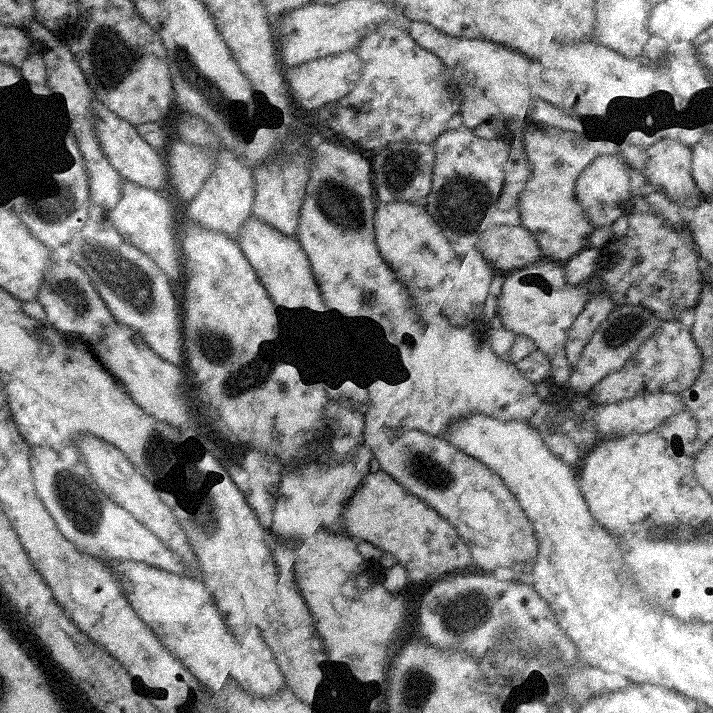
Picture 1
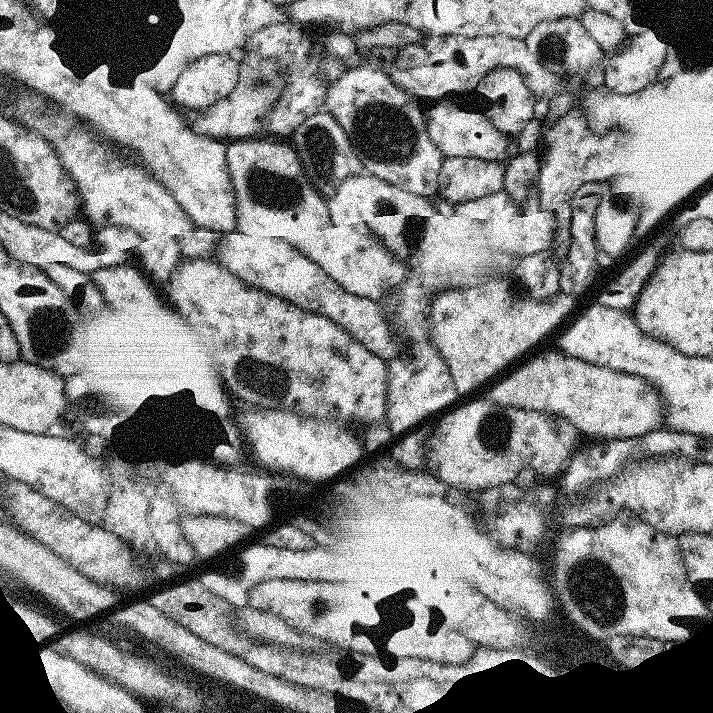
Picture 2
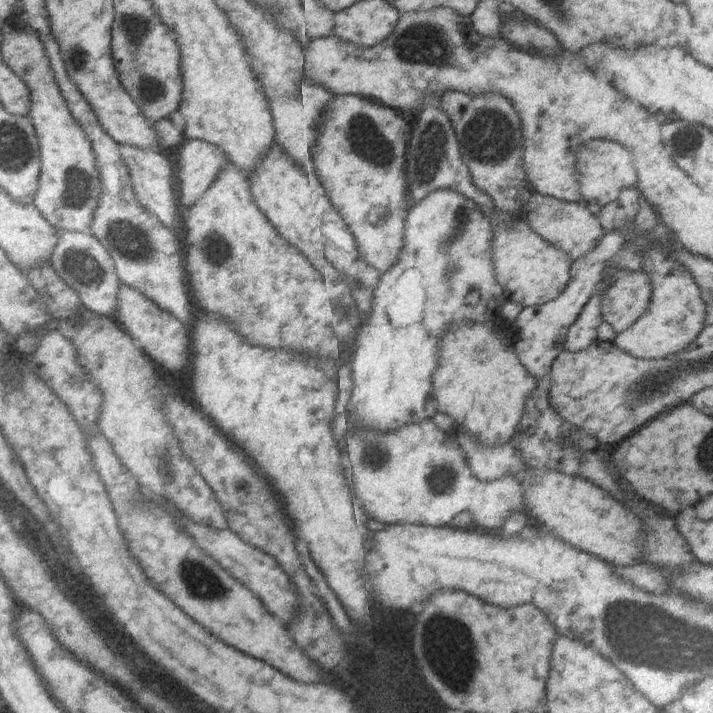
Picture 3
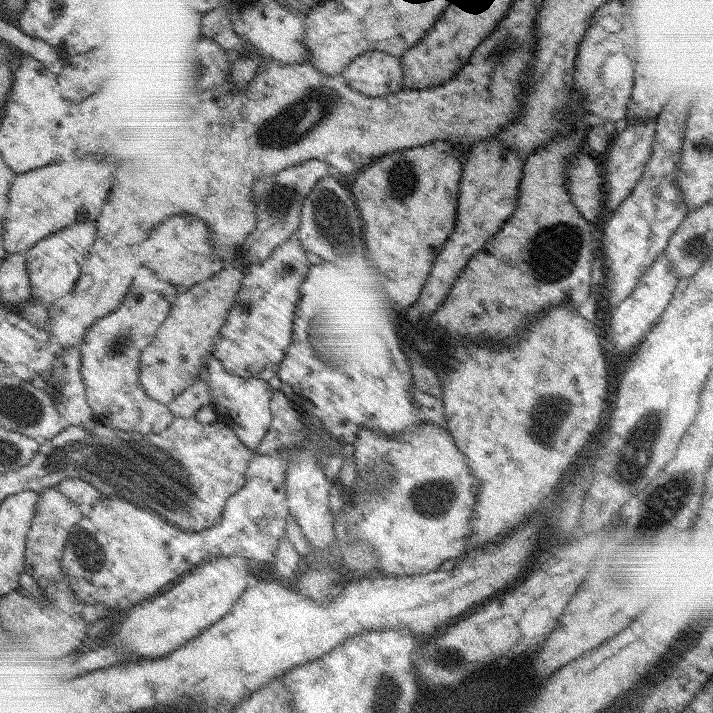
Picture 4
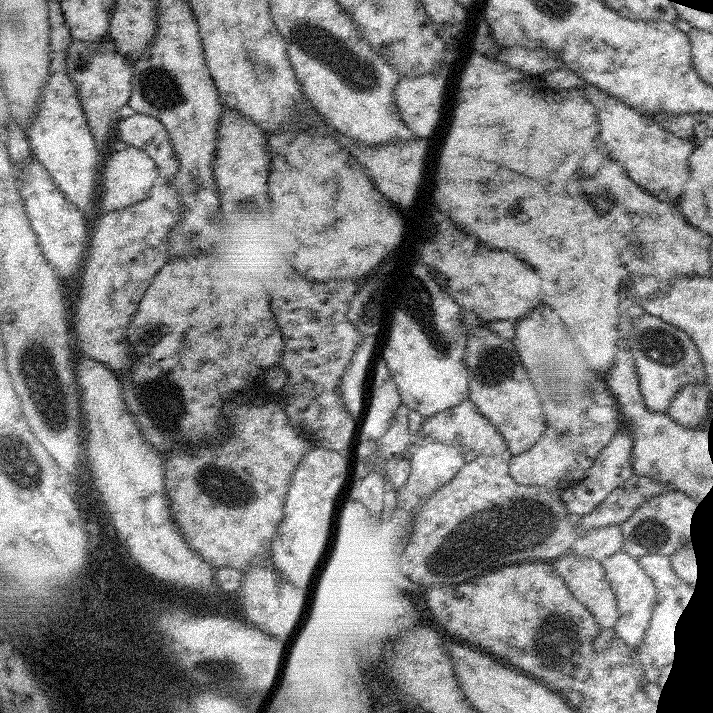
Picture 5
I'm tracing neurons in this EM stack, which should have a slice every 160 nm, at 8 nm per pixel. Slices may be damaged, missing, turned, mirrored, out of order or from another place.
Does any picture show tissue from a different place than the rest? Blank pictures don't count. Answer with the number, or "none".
none

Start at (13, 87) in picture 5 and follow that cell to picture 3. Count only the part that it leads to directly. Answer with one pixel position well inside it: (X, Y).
(68, 189)

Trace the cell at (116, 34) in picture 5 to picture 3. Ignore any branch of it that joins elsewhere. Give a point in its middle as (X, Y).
(144, 52)

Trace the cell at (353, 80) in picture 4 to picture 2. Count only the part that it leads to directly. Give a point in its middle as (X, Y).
(204, 83)

